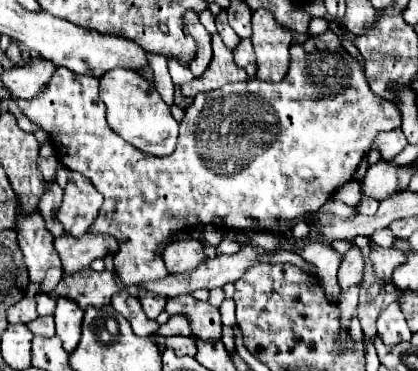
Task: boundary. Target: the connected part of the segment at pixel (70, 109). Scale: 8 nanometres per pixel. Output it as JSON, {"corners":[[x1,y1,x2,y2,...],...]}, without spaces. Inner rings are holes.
{"corners":[[328,29,322,37,312,37,290,47,290,71,282,83,228,83,222,89,196,95,180,123,176,151,160,159,138,153,138,149,132,149,132,145,112,133,110,125,106,125,106,107,98,101,96,77,80,77,58,67,48,89,44,89,40,97,34,97,32,101,18,99,16,103,22,113,56,143,60,163,70,171,88,177,96,191,104,195,100,215,90,231,112,233,112,237,120,241,120,253,114,257,116,275,124,285,136,285,140,281,156,281,168,275,162,257,156,257,154,251,158,243,168,239,174,231,190,231,198,223,210,223,228,229,238,227,284,233,288,219,316,213,334,195,336,187,352,179,354,169,362,161,376,133,402,125,400,109,370,91,362,65,354,57,336,51,346,49,338,35],[54,101,64,103,54,109]]}

